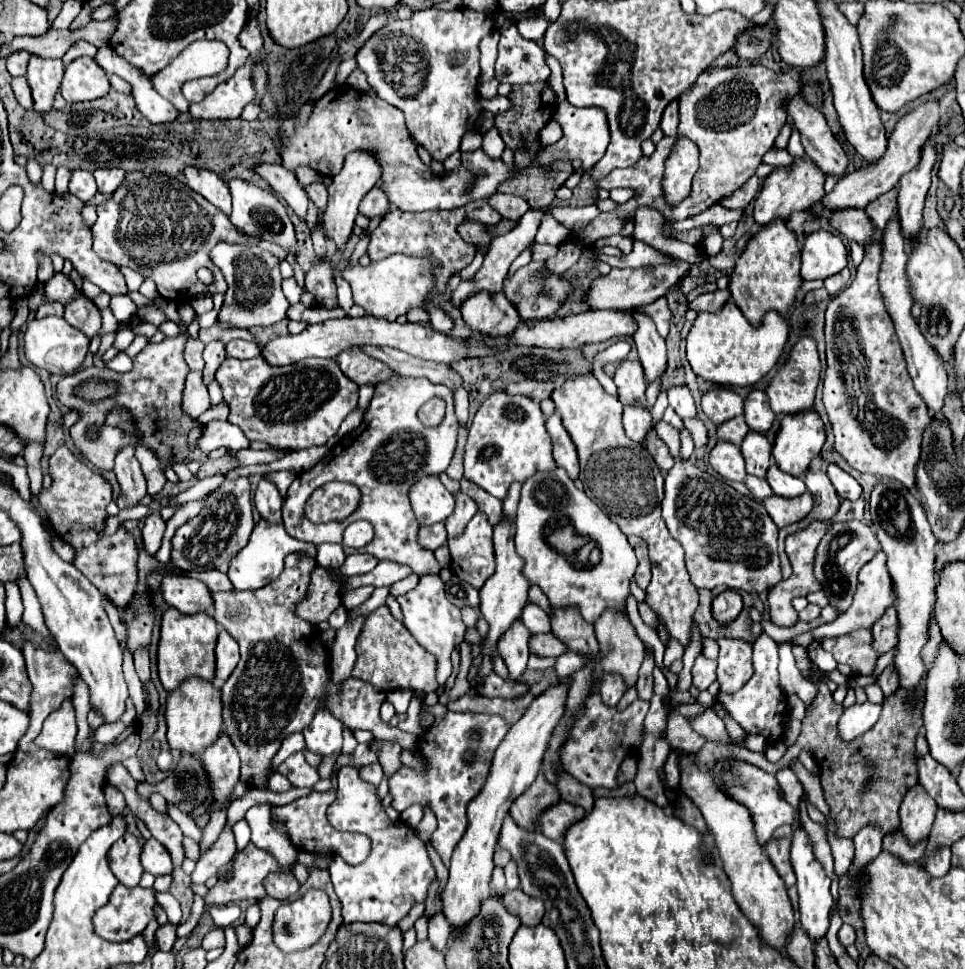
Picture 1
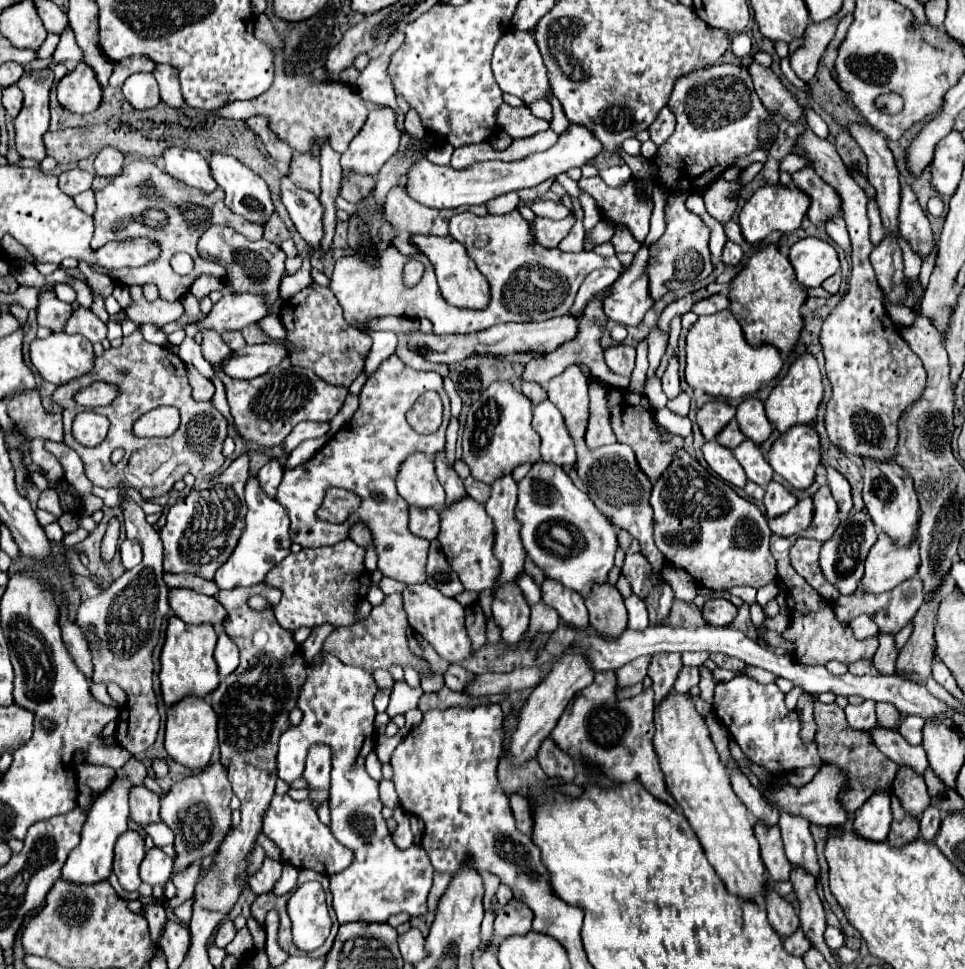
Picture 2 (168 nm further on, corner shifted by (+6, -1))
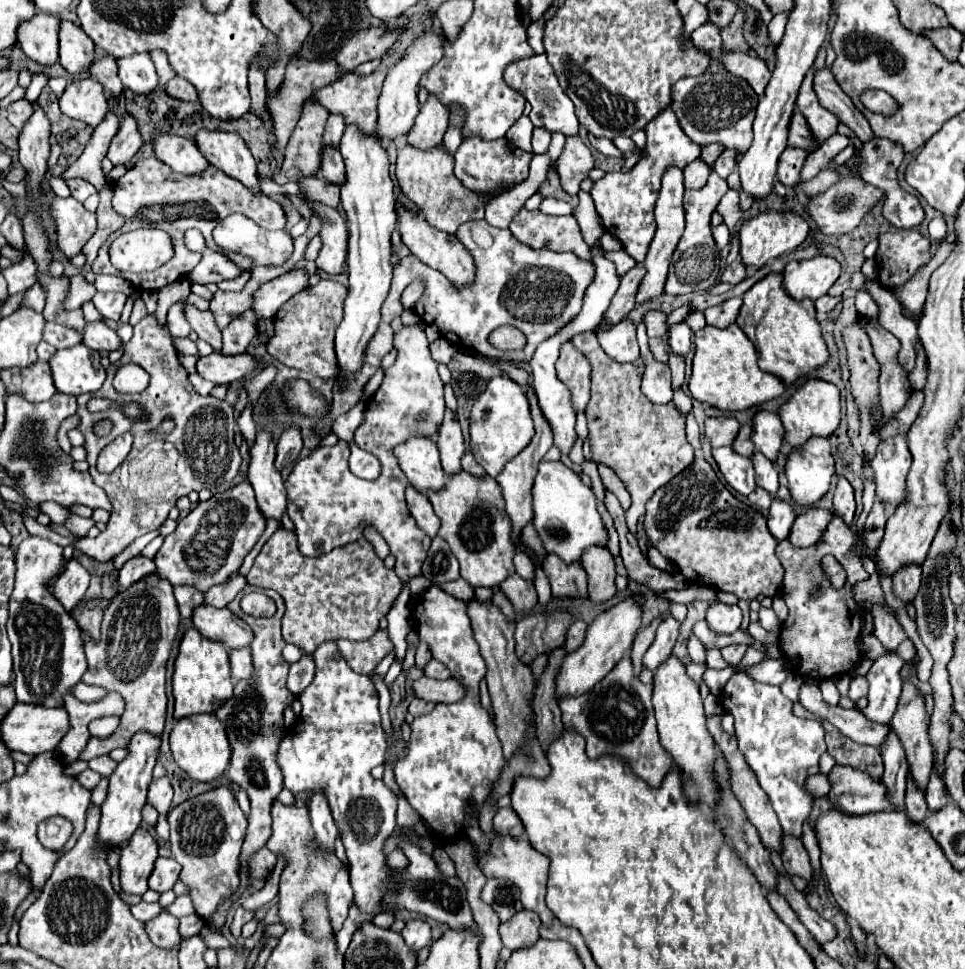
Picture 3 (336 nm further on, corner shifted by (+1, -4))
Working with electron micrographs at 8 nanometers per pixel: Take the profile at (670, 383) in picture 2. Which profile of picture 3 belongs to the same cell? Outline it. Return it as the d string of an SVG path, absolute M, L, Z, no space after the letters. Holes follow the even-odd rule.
M685 321L669 327L669 345L677 357L687 357L691 347L691 329Z

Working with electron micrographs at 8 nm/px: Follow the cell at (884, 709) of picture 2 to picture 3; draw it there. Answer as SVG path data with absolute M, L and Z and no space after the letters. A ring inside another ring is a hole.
M903 683L903 693L899 697L899 705L897 711L889 723L889 727L895 731L895 735L899 737L905 755L907 755L907 763L909 763L909 777L915 783L915 787L919 791L927 791L927 779L931 777L933 771L933 753L931 753L931 743L927 737L927 723L925 723L925 703L923 697L919 695L917 687L913 683Z

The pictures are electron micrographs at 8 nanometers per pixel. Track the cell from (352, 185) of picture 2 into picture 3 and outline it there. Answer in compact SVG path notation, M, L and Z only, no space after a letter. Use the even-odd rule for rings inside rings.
M325 149L323 151L323 161L321 161L321 177L327 179L331 185L343 185L345 183L345 167L343 159L339 155L339 149Z

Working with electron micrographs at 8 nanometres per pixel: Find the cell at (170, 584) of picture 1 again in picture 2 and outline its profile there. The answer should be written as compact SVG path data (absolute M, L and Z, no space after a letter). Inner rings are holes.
M170 590L170 608L186 624L222 626L228 620L226 610L216 598L190 590Z

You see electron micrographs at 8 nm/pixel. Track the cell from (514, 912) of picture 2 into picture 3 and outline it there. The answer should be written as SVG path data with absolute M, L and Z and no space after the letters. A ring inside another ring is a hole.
M519 911L507 923L499 925L503 947L517 951L523 947L531 947L539 939L541 919L531 911Z

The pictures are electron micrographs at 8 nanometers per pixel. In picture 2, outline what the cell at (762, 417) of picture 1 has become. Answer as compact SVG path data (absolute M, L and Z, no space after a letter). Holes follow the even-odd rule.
M748 398L738 406L736 420L738 420L740 428L742 428L742 434L746 438L750 438L752 442L756 442L758 446L762 442L766 442L770 438L770 434L772 434L772 424L766 418L764 404L760 400L756 400L756 398Z

